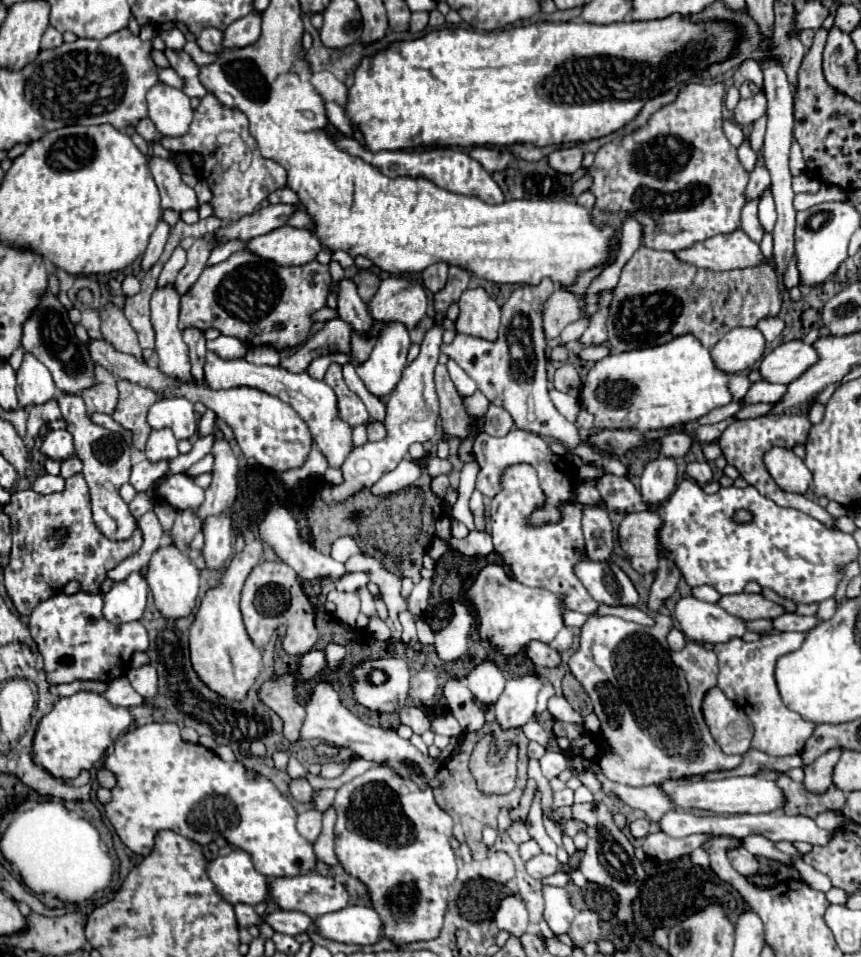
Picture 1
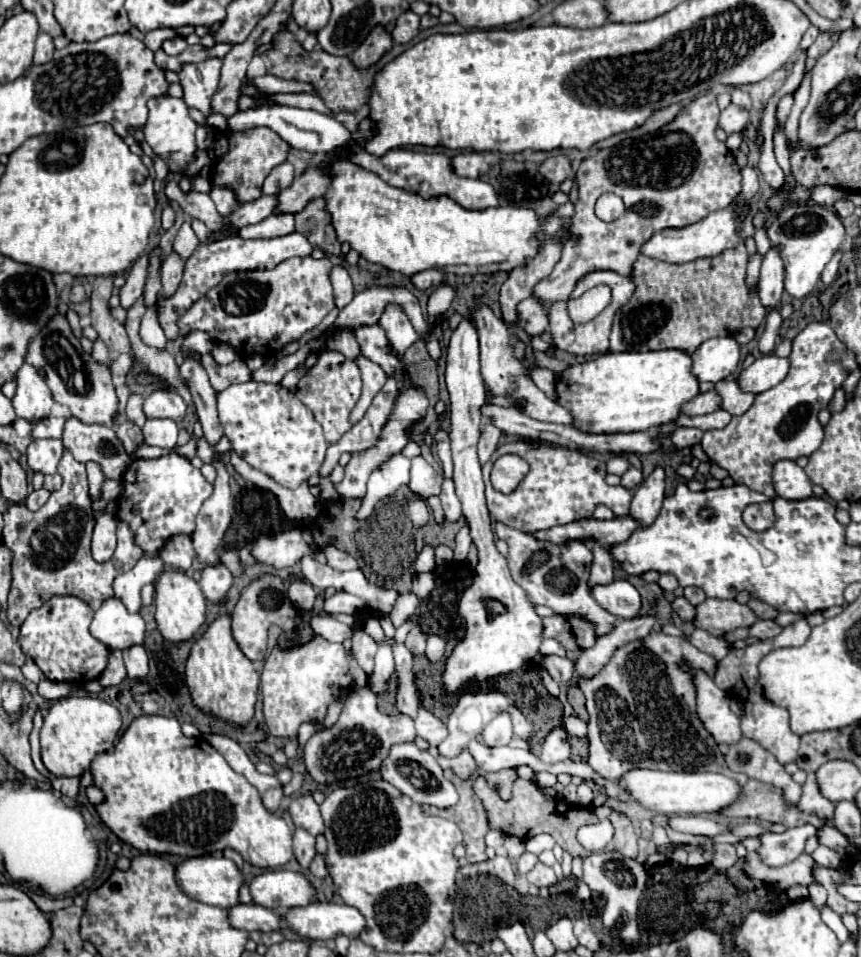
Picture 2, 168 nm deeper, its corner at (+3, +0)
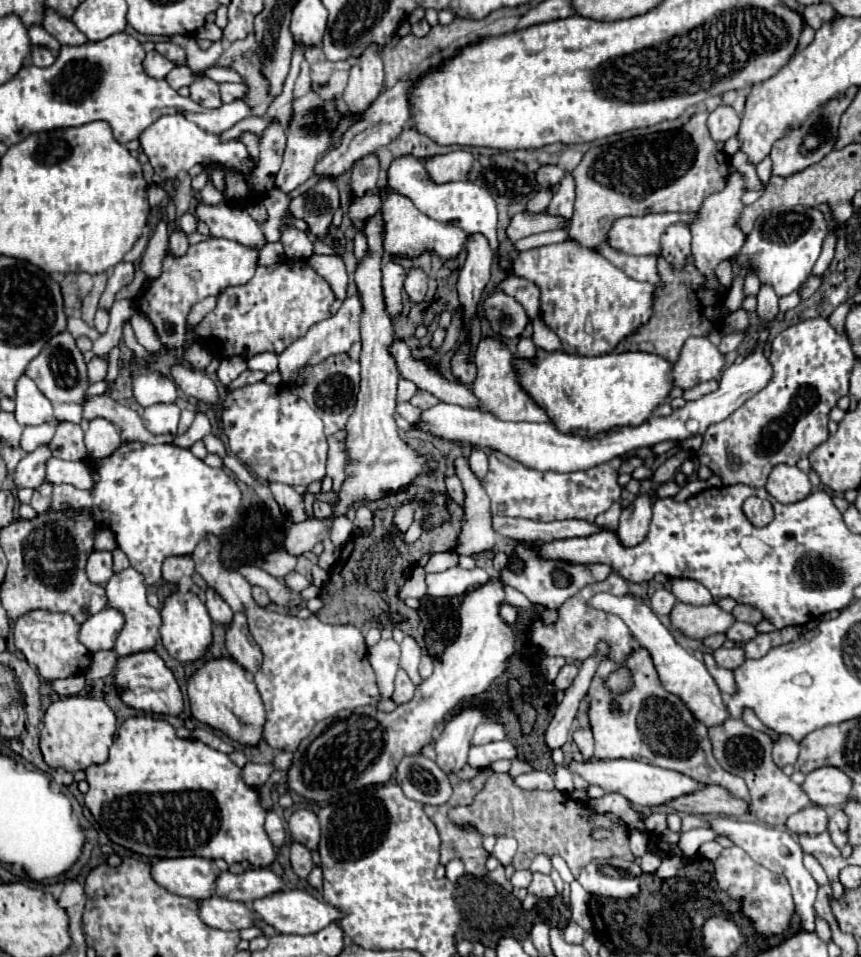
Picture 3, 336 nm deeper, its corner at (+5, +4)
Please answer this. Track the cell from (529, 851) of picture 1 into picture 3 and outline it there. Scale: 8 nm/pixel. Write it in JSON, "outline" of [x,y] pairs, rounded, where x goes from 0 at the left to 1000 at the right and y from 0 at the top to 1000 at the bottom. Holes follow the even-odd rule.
{"outline":[[[614,908],[598,910],[593,916],[593,923],[596,923],[596,927],[612,927],[617,923],[617,910]]]}

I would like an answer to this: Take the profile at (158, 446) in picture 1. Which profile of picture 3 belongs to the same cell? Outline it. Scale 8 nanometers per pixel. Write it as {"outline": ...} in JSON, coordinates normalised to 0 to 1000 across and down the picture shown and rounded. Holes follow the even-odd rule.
{"outline":[[[182,421],[175,423],[166,429],[166,444],[171,450],[180,452],[180,455],[192,455],[206,452],[206,442],[208,442],[208,425],[203,421],[192,423],[192,421]]]}

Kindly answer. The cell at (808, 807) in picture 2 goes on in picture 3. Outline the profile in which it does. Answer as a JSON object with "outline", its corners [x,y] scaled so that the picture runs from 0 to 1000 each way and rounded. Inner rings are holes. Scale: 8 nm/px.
{"outline":[[[942,839],[937,845],[930,845],[928,850],[919,852],[914,856],[914,866],[921,870],[940,870],[940,873],[949,873],[956,870],[961,866],[961,847],[954,841]]]}

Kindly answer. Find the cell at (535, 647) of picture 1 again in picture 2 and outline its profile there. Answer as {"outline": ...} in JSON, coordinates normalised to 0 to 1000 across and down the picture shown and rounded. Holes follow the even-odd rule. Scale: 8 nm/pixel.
{"outline":[[[638,684],[633,687],[631,695],[635,697],[638,705],[647,712],[647,714],[661,714],[668,705],[668,693],[661,691],[659,687],[647,687],[647,684]]]}

